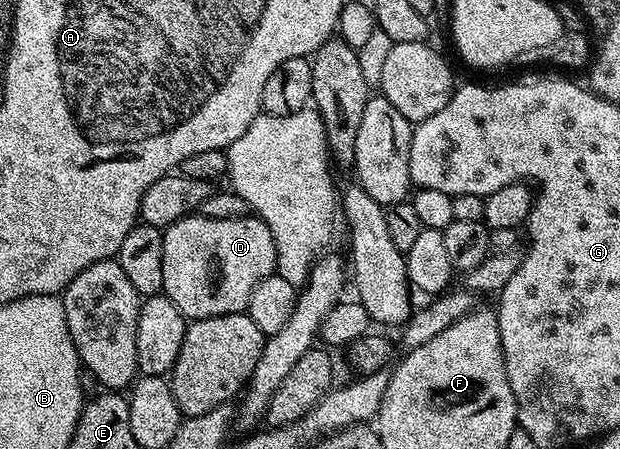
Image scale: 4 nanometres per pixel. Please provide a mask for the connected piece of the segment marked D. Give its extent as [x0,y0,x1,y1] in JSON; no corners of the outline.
[162,213,276,321]

